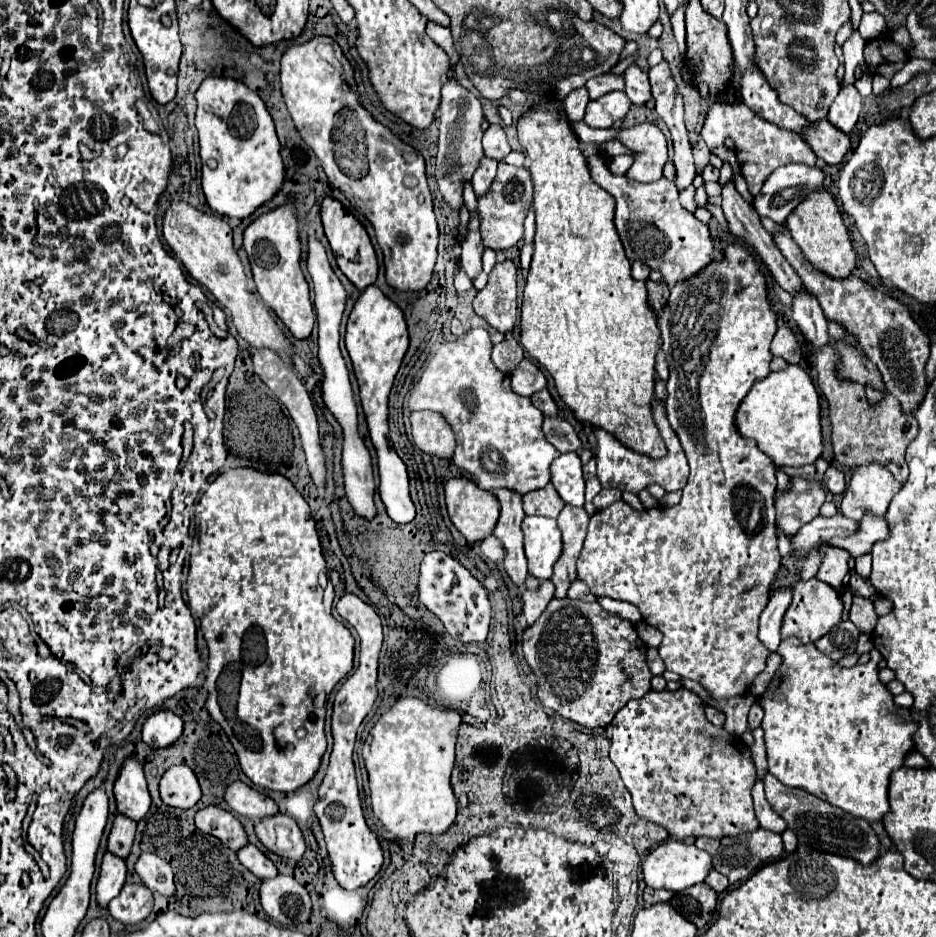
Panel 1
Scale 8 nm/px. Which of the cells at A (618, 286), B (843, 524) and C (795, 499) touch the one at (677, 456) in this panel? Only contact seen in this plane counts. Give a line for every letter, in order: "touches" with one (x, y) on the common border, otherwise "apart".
A: touches (632, 447)
B: apart
C: apart

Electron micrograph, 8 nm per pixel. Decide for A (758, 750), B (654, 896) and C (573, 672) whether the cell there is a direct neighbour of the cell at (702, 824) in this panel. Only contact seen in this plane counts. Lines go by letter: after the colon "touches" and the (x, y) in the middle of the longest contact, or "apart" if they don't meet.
A: touches (753, 762)
B: apart
C: touches (627, 702)

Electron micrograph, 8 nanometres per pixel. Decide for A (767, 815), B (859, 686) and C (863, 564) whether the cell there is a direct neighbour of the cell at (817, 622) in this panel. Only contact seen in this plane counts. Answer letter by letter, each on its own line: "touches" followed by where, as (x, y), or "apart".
A: apart
B: touches (798, 640)
C: apart

